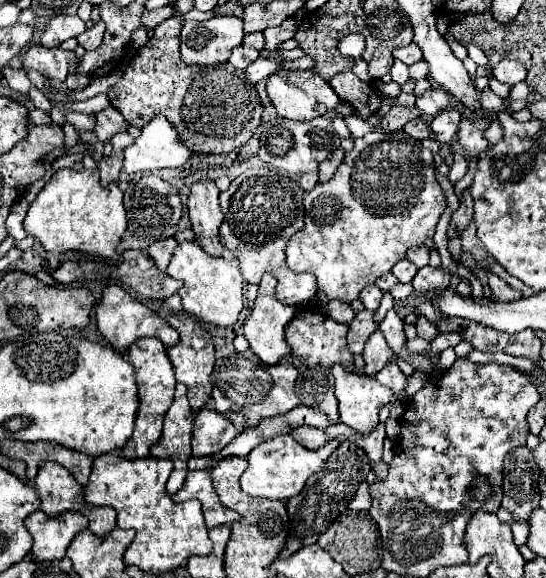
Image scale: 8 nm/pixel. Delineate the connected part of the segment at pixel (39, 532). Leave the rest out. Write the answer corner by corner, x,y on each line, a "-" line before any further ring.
34,511
24,519
28,533
34,539
32,559
50,561
62,559
76,533
88,527
88,519
80,513
64,513
60,517
48,517
44,511

